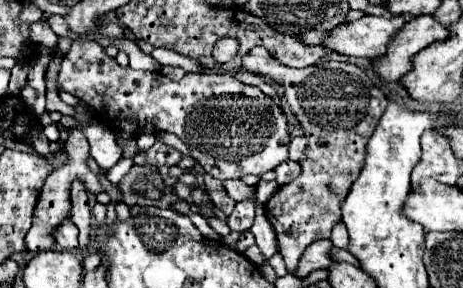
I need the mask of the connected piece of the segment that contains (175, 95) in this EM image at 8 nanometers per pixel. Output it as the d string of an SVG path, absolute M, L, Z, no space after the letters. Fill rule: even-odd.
M74 41L68 55L62 61L58 75L58 85L62 91L72 93L84 105L88 105L96 121L114 129L114 119L118 129L138 137L142 133L166 131L174 133L192 153L192 157L204 167L204 171L218 179L240 179L244 175L264 175L276 169L288 159L288 123L276 103L266 97L258 87L244 85L228 73L188 73L180 81L172 81L158 71L134 71L130 67L120 67L116 59L108 57L104 47L96 41Z

